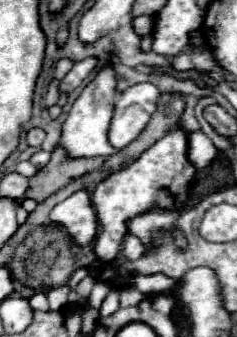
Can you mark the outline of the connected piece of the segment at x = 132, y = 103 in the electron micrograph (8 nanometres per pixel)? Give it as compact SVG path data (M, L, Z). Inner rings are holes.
M141 82L127 88L115 102L115 114L111 118L109 142L121 150L131 144L151 120L161 90L151 82Z

